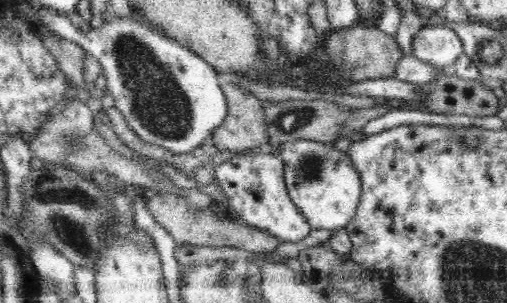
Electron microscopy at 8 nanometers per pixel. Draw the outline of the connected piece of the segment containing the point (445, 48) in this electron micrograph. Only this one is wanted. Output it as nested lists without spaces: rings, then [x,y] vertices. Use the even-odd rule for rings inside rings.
[[[440,21],[425,24],[411,44],[411,55],[437,69],[450,69],[463,54],[463,44],[455,30]]]

